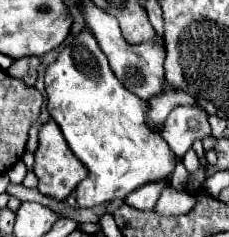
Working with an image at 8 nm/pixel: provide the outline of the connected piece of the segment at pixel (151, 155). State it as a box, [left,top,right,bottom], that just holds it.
[45,31,177,207]

